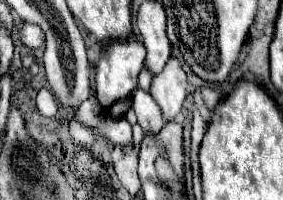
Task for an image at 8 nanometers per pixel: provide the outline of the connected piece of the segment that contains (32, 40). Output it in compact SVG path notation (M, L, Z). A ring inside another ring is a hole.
M18 21L16 25L16 35L18 35L18 41L28 47L30 51L36 51L36 49L42 49L44 47L44 33L38 25L34 23L28 23L28 21Z

